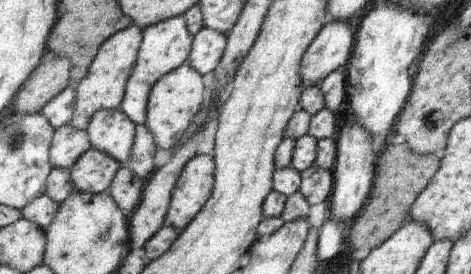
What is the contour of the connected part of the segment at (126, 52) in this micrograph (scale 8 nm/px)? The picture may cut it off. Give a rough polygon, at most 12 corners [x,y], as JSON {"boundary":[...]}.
{"boundary":[[139,25],[116,32],[77,84],[71,124],[119,109],[144,39]]}

